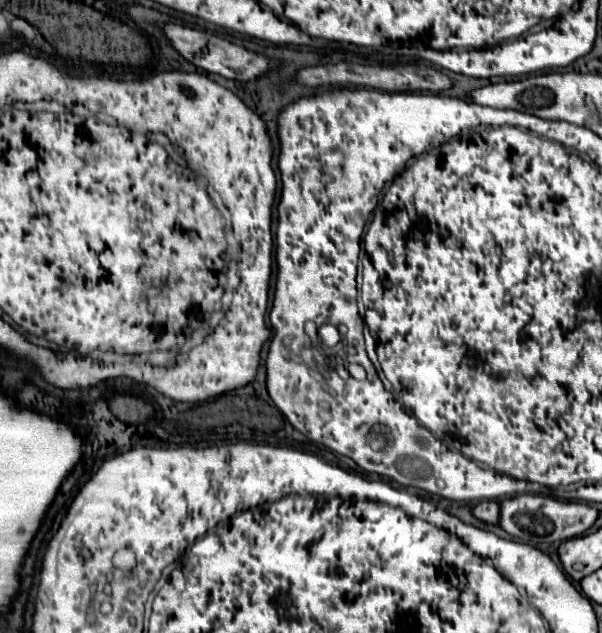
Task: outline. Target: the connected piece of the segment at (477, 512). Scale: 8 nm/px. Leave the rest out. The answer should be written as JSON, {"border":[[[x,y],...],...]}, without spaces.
{"border":[[[480,501],[472,507],[472,515],[484,523],[496,523],[498,503],[496,501]]]}

